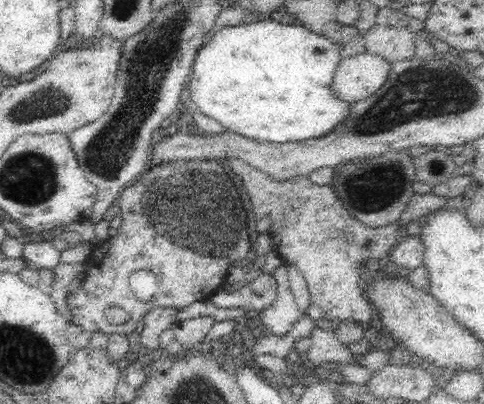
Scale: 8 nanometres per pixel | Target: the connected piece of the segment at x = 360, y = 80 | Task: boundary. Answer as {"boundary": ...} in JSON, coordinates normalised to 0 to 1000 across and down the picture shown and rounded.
{"boundary":[[[758,126],[707,144],[688,188],[686,233],[717,257],[764,240],[800,196],[808,163],[787,139]]]}

